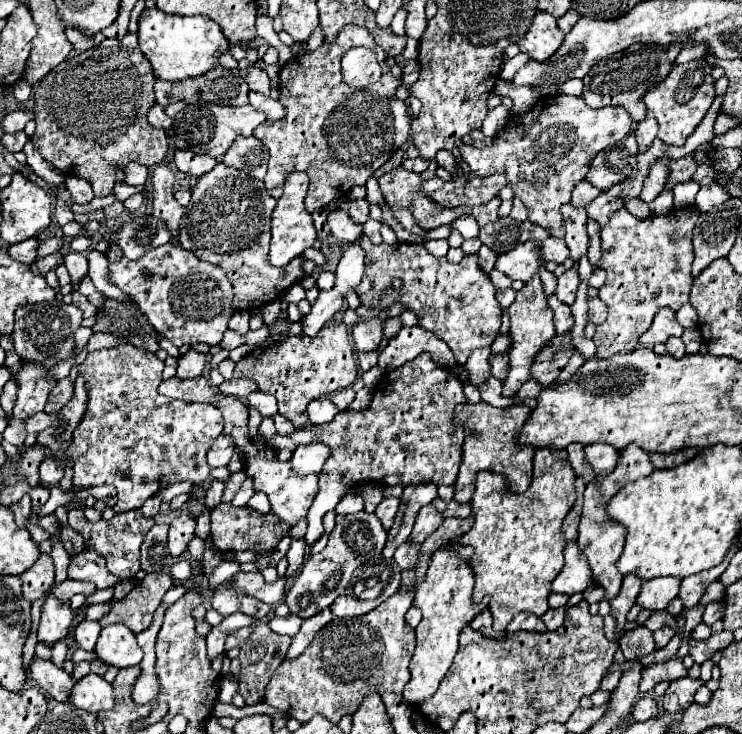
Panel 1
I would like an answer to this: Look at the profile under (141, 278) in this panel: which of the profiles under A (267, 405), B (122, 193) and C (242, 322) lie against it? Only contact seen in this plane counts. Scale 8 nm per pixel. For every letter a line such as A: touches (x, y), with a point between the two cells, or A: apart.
A: apart
B: apart
C: touches (229, 320)

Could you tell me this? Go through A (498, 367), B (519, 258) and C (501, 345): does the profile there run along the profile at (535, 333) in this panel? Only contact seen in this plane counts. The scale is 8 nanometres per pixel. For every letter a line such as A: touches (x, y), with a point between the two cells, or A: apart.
A: touches (508, 366)
B: touches (532, 278)
C: touches (510, 342)

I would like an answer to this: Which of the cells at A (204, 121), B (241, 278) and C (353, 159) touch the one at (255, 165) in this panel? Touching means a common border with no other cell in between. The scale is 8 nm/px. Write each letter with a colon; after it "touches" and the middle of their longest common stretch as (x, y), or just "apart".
A: touches (232, 143)
B: touches (241, 170)
C: touches (267, 153)

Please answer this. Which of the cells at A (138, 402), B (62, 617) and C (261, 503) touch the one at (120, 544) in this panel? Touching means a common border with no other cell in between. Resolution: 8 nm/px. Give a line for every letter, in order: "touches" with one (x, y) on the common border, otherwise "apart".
A: touches (128, 511)
B: apart
C: apart

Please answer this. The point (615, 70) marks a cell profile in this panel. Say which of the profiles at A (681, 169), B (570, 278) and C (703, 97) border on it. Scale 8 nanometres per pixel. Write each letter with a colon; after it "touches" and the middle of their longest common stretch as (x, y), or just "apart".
A: apart
B: apart
C: touches (654, 87)

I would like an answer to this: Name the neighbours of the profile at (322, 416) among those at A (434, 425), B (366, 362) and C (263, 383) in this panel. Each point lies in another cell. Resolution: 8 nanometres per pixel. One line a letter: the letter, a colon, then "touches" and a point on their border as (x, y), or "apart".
A: touches (325, 422)
B: apart
C: touches (310, 402)

